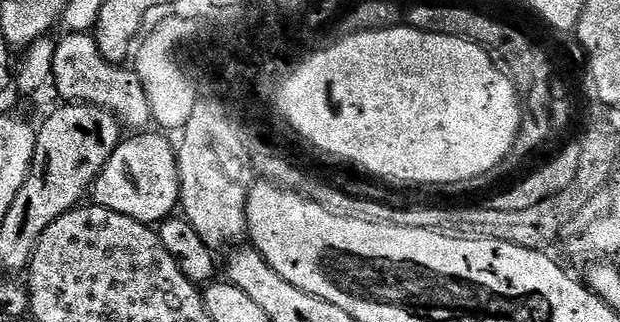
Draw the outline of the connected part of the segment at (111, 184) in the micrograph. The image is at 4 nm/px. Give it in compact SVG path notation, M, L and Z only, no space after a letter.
M135 132L130 135L132 138L124 137L120 141L90 188L89 198L94 205L148 224L166 222L176 213L179 206L177 150L167 139L170 137L159 132L151 133Z

